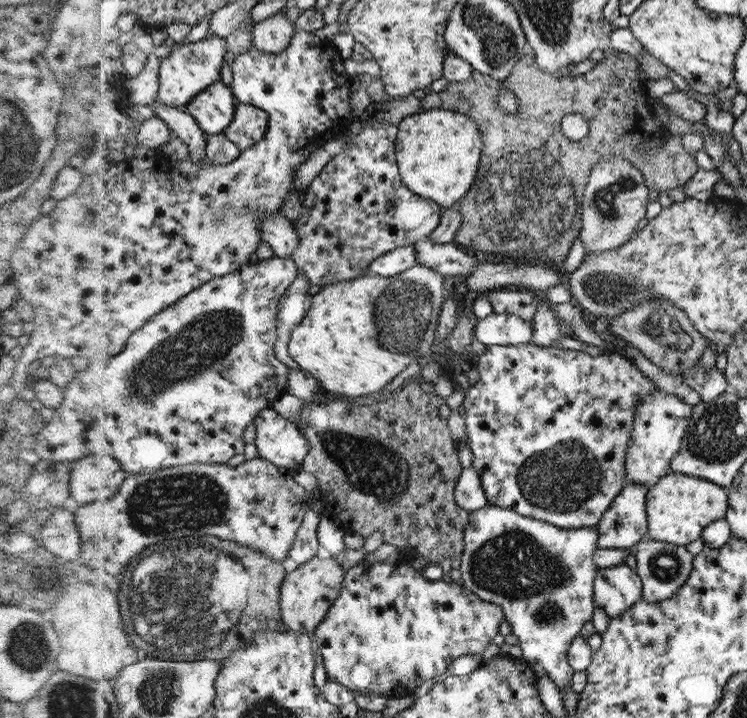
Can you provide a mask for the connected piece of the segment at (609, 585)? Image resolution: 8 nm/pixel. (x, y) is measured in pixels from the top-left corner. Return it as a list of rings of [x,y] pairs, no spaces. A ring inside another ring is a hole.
[[[626,563],[598,571],[598,576],[595,578],[595,607],[604,610],[609,619],[627,612],[636,605],[636,602],[642,600],[642,596],[643,580],[640,579],[638,572],[634,572]]]

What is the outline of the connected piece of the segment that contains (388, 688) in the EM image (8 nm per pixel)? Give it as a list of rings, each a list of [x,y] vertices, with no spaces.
[[[360,562],[357,566],[348,570],[347,578],[344,579],[342,596],[340,596],[335,606],[331,608],[331,612],[328,613],[326,620],[318,626],[318,632],[315,632],[315,634],[317,635],[319,650],[325,660],[328,679],[331,678],[331,680],[343,684],[346,688],[352,690],[354,694],[384,693],[393,698],[398,698],[412,696],[420,684],[425,680],[434,678],[434,676],[443,674],[446,668],[459,656],[464,656],[464,654],[481,654],[484,648],[486,648],[498,634],[500,624],[505,621],[505,618],[506,614],[504,614],[502,607],[480,599],[478,595],[475,595],[468,588],[464,587],[461,581],[453,584],[448,584],[448,582],[443,580],[430,581],[424,578],[422,572],[416,572],[410,564],[390,566],[390,564],[384,564],[384,562],[374,564]]]

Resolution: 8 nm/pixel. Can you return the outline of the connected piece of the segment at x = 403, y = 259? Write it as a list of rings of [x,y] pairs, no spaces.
[[[415,245],[399,247],[390,253],[378,257],[372,264],[367,266],[366,274],[378,276],[396,276],[412,268],[417,262]]]

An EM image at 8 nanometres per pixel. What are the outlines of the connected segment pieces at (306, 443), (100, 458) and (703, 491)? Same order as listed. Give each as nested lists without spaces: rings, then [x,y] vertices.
[[[269,408],[263,410],[255,424],[255,444],[264,460],[288,469],[302,467],[311,452],[311,442],[300,430],[296,420],[291,422],[279,410]]]
[[[94,454],[76,459],[71,465],[69,478],[71,505],[88,504],[99,500],[106,502],[120,492],[124,481],[130,476],[123,464],[108,454]]]
[[[670,473],[652,485],[648,493],[647,511],[650,519],[650,536],[660,542],[686,546],[700,539],[704,526],[714,520],[724,518],[729,509],[729,498],[720,488],[708,479],[697,476]]]

